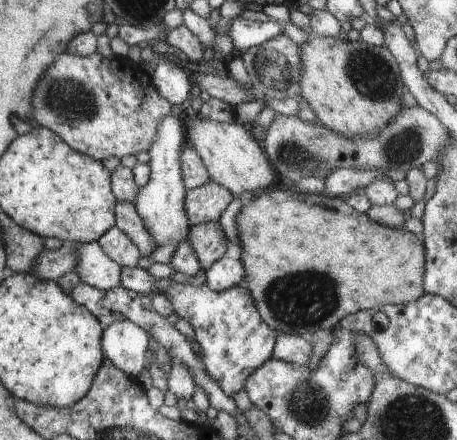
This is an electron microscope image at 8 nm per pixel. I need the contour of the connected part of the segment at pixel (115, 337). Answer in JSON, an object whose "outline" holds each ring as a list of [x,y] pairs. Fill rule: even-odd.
{"outline":[[[118,321],[104,329],[101,347],[104,359],[128,376],[139,377],[149,356],[152,336],[140,325]]]}

